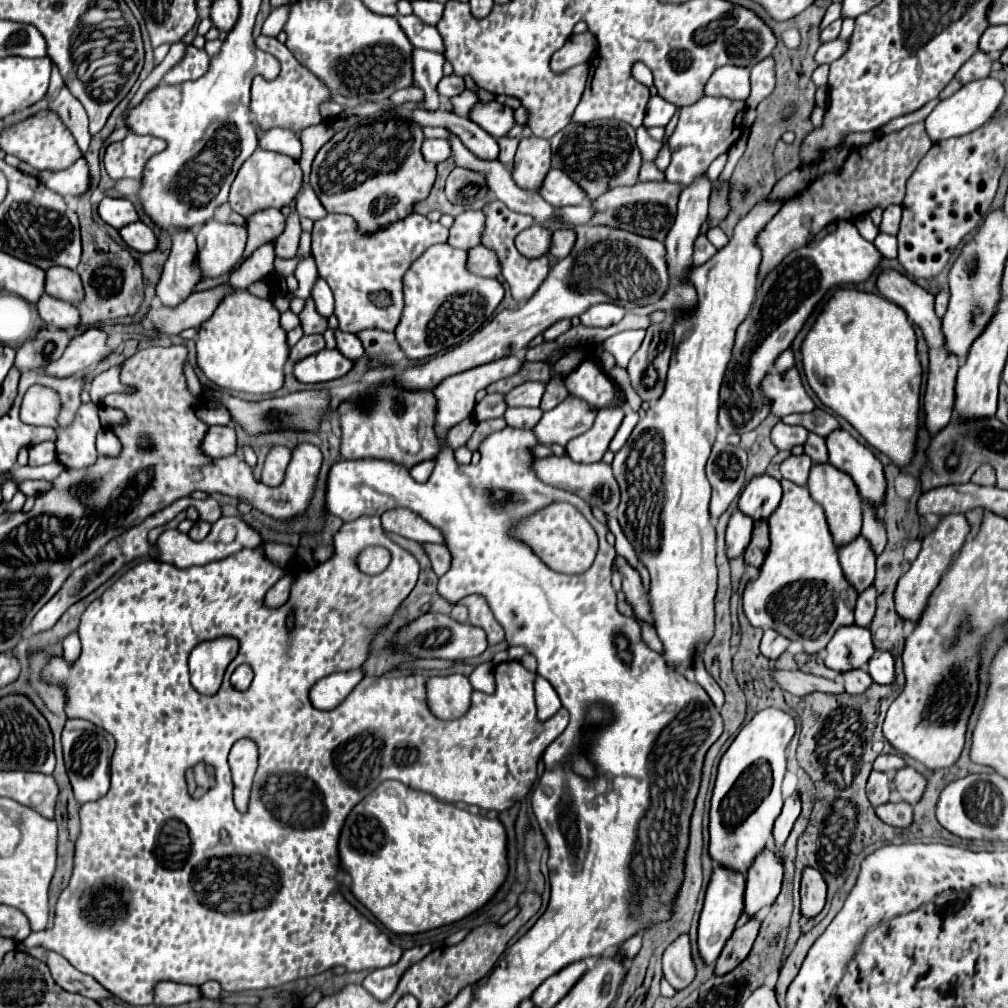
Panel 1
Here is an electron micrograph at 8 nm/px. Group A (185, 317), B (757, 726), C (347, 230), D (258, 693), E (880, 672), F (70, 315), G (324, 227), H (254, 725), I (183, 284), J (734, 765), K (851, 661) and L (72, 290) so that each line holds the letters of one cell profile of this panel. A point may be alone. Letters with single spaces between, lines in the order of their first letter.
A
B J
C G
D H
E
F
I
K
L

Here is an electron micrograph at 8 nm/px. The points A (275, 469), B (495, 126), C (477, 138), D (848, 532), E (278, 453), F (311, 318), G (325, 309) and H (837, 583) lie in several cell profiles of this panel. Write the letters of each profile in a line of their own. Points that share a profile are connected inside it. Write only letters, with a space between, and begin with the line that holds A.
A E
B
C
D
F
G
H

